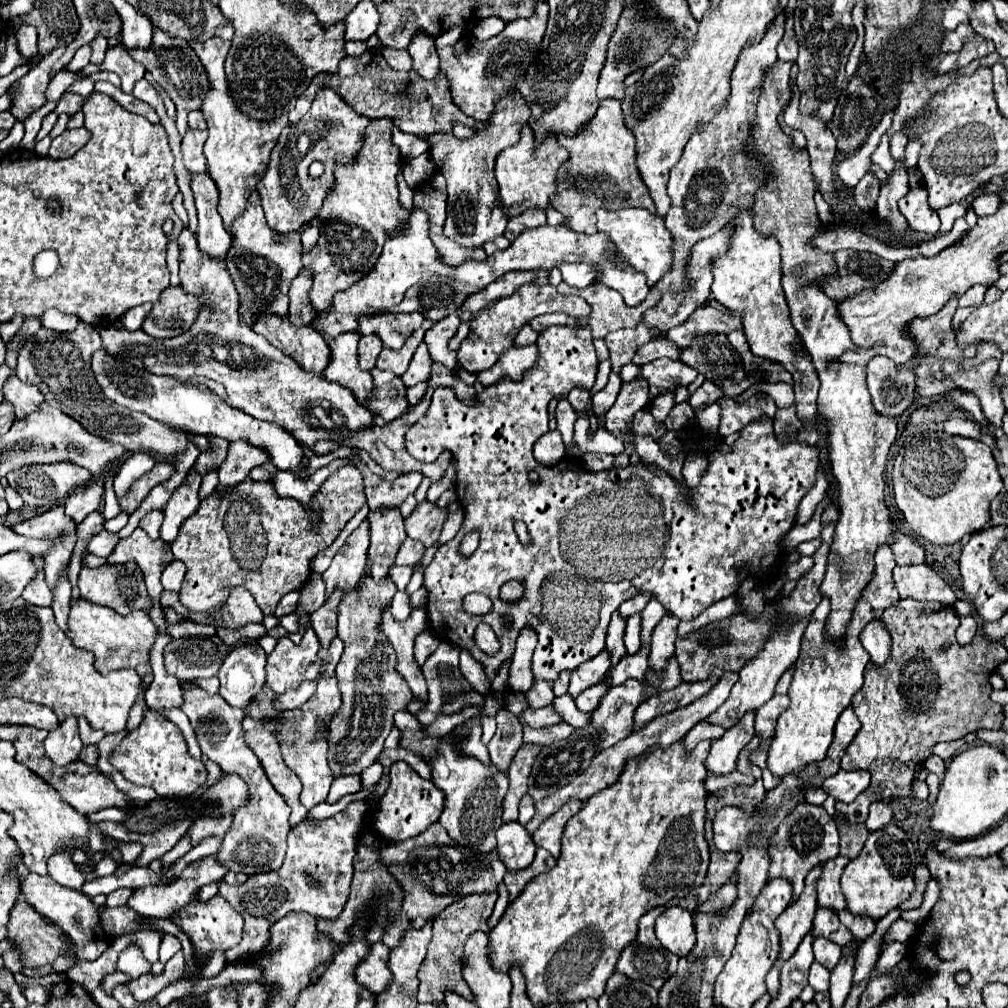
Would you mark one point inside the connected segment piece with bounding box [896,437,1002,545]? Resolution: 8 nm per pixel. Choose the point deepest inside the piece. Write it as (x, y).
(964, 509)

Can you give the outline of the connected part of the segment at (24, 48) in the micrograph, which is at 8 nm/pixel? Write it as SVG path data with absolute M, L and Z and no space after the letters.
M22 25L18 29L18 49L20 49L20 53L24 57L36 57L40 53L40 49L38 49L38 35L36 35L34 27Z

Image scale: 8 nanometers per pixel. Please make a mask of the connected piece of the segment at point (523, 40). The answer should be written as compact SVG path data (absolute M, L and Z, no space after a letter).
M534 5L534 13L528 19L510 21L502 33L490 37L488 41L476 41L472 35L462 35L456 45L440 47L440 69L446 71L450 79L452 101L472 119L484 121L494 111L494 99L510 95L516 91L516 77L522 75L534 61L538 45L544 37L548 21L548 5Z

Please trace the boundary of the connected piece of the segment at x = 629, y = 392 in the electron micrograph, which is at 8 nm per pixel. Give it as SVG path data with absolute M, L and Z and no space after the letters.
M634 379L622 385L622 391L612 405L612 409L606 413L606 429L620 437L622 433L632 433L632 419L634 413L640 411L648 403L648 383Z

